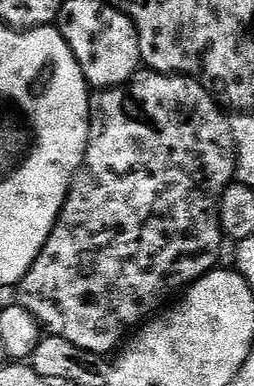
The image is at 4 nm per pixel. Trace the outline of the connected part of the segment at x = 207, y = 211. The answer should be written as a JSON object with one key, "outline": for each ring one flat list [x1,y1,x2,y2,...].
{"outline":[[145,69,134,75,122,87,98,90,89,101,89,136,85,159,81,162,72,185,69,186,69,195,59,213,57,224,47,237,43,249,35,257,31,269,27,269,20,283,16,284,16,306,32,315,49,335,59,337,63,341,71,341,71,345,79,349,105,357,108,356,108,351,116,352,126,342,130,332,142,326,150,317,156,316,174,296,188,289,196,279,202,279,207,272,214,270,217,267,219,245,223,238,217,206,221,195,229,188,230,183,234,182,237,170,233,128,224,114,226,115,226,112,204,85,183,75,162,75,160,71]]}

